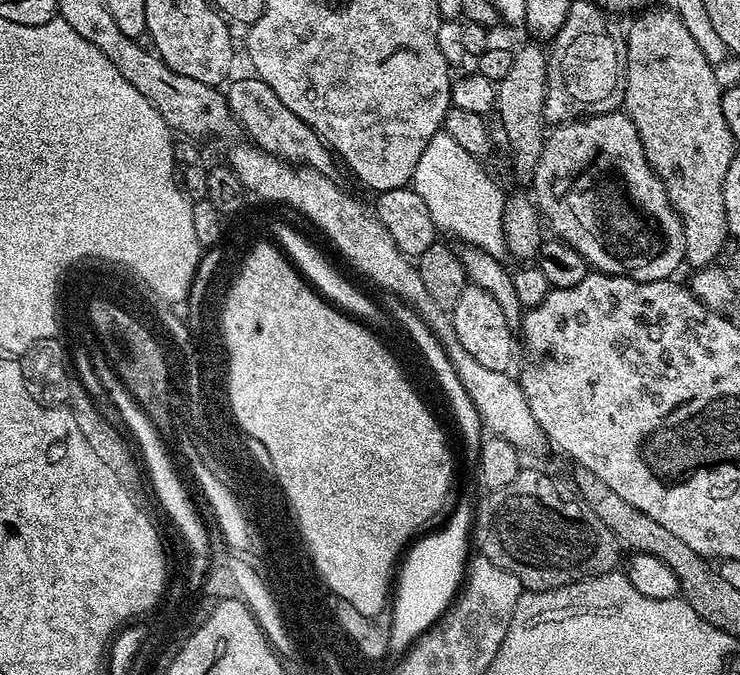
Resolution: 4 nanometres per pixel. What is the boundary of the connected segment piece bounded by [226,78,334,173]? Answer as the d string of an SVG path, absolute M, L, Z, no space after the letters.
M233 79L226 88L228 109L232 111L233 121L248 131L247 139L254 142L255 147L263 148L265 152L271 152L293 166L307 166L315 172L327 173L334 161L327 143L309 124L302 122L294 110L286 110L286 106L282 106L282 98L278 98L278 94L274 94L266 82L251 79Z

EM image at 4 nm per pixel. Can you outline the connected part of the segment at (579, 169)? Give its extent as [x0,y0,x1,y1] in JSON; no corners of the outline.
[530,111,685,282]

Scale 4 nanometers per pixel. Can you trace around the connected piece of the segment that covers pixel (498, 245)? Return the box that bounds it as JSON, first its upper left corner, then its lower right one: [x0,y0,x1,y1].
[411,134,506,258]

